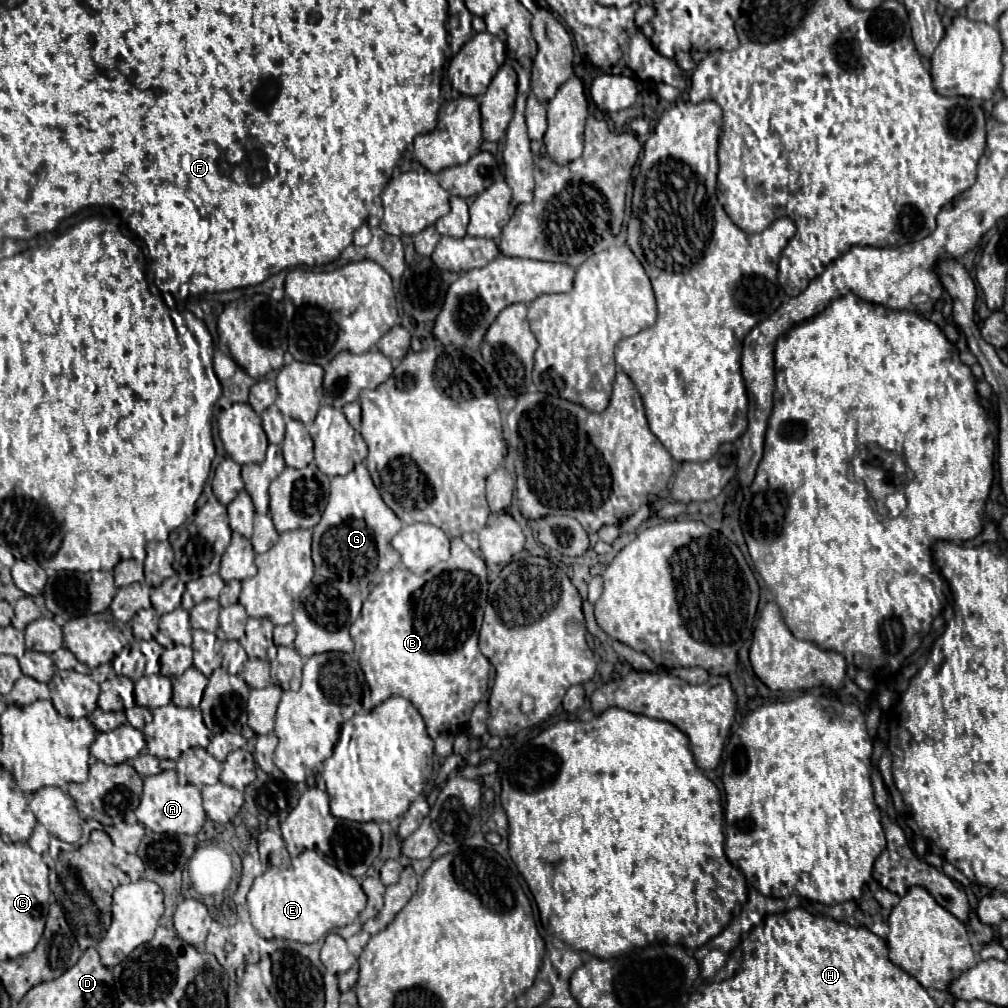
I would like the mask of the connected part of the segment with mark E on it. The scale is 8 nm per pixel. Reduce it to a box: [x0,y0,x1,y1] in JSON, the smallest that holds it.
[248,850,366,944]

